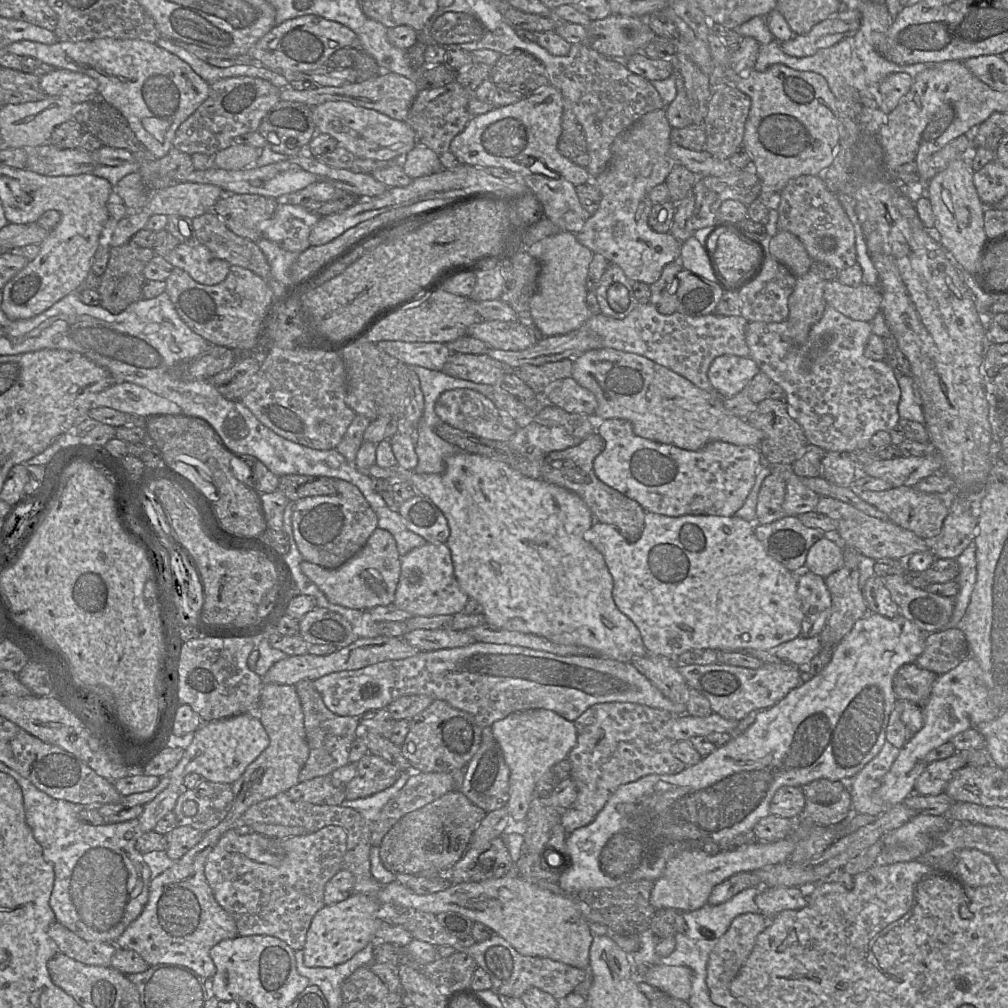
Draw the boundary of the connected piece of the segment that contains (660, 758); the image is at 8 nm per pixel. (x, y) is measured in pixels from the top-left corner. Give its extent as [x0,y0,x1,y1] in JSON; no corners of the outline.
[562,702,687,834]

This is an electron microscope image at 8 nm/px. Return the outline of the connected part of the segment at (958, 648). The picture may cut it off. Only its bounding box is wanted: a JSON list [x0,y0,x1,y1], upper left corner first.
[915,628,970,676]

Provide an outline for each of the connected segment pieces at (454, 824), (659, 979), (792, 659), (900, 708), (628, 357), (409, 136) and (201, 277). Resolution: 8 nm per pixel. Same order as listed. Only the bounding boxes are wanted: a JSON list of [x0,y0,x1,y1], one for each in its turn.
[[379,790,486,874],[645,965,692,1002],[769,636,821,668],[886,700,923,749],[571,348,764,451],[310,101,417,160],[163,242,231,285]]

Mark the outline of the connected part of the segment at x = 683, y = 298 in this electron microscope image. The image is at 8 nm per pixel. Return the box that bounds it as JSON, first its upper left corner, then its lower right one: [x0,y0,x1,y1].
[678,269,724,316]

